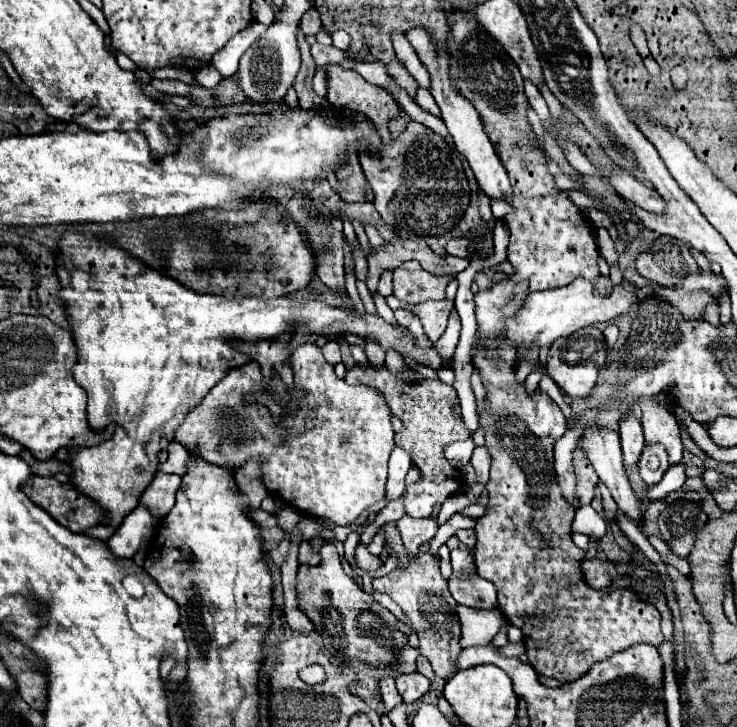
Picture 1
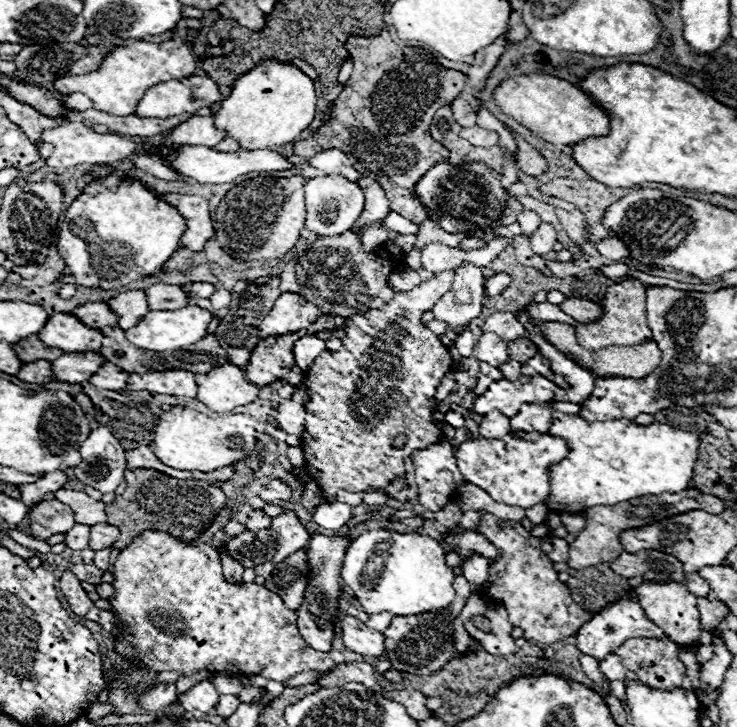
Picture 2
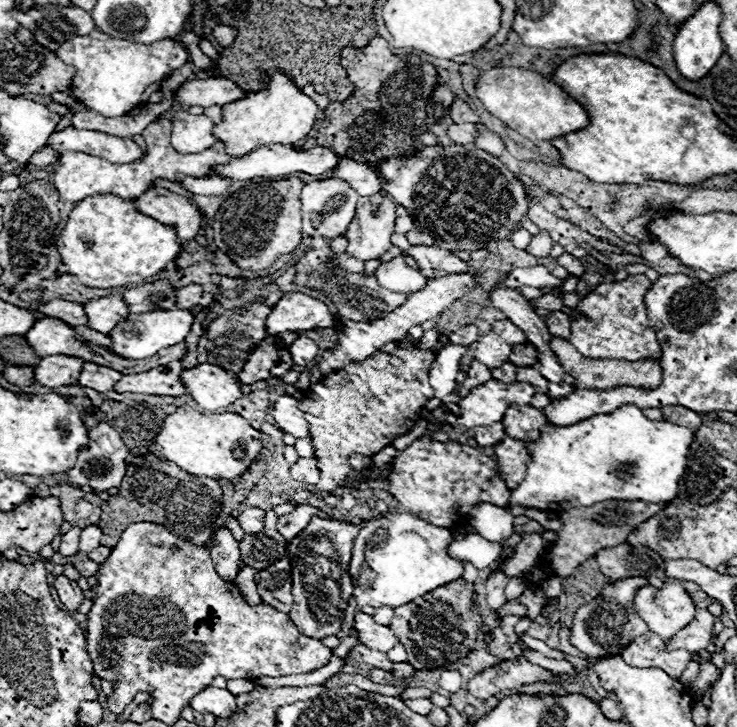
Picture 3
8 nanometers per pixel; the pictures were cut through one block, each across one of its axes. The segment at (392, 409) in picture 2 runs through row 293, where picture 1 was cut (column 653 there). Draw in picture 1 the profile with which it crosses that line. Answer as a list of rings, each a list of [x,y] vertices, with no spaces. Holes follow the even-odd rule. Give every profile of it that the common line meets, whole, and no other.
[[[654,396],[640,398],[640,408],[642,408],[642,428],[644,428],[646,444],[648,446],[662,444],[668,452],[670,464],[680,464],[682,462],[682,440],[680,440],[676,416],[670,410],[660,408]]]

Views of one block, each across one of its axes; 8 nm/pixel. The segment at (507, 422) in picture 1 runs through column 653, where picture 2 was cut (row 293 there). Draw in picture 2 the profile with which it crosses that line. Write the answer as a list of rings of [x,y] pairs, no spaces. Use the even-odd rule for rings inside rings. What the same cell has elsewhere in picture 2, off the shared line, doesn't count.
[[[638,278],[624,280],[606,290],[604,298],[604,318],[598,324],[578,324],[576,338],[584,350],[596,352],[608,346],[638,346],[644,340],[652,340],[652,330],[646,324],[646,286]]]

